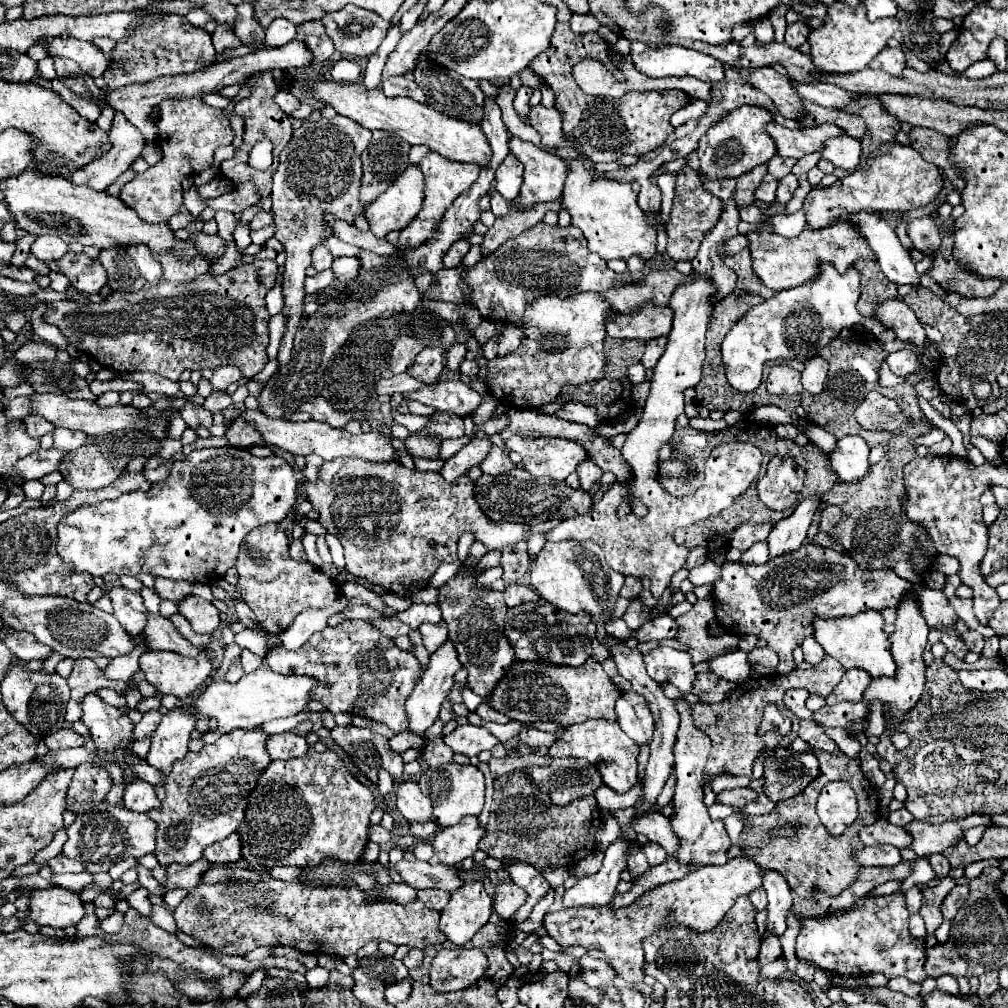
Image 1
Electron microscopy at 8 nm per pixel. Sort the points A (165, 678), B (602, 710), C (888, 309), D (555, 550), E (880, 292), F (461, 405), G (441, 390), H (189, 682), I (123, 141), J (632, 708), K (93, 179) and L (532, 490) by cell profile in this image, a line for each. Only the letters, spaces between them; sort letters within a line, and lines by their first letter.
A H
B
C
D
E
F G
I K
J
L

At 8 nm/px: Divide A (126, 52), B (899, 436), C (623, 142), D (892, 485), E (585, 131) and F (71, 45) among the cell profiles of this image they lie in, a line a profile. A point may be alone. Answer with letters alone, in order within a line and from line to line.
A
B D
C E
F

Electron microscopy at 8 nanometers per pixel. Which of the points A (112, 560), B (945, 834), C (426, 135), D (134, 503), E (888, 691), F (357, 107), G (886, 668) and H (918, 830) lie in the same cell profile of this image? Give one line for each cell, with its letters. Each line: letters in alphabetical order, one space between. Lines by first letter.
A D
B H
C F
E
G

